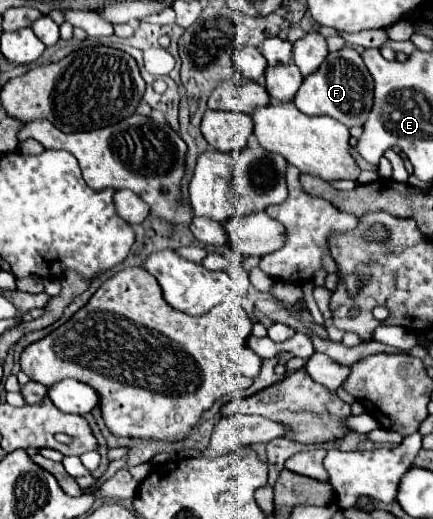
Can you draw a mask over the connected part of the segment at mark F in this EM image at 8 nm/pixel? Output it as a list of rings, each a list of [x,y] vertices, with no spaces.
[[[344,47],[340,51],[328,53],[324,63],[308,75],[298,89],[294,97],[294,105],[306,113],[306,115],[328,115],[346,125],[352,127],[364,127],[374,103],[374,79],[370,71],[366,69],[360,53],[352,47]]]

